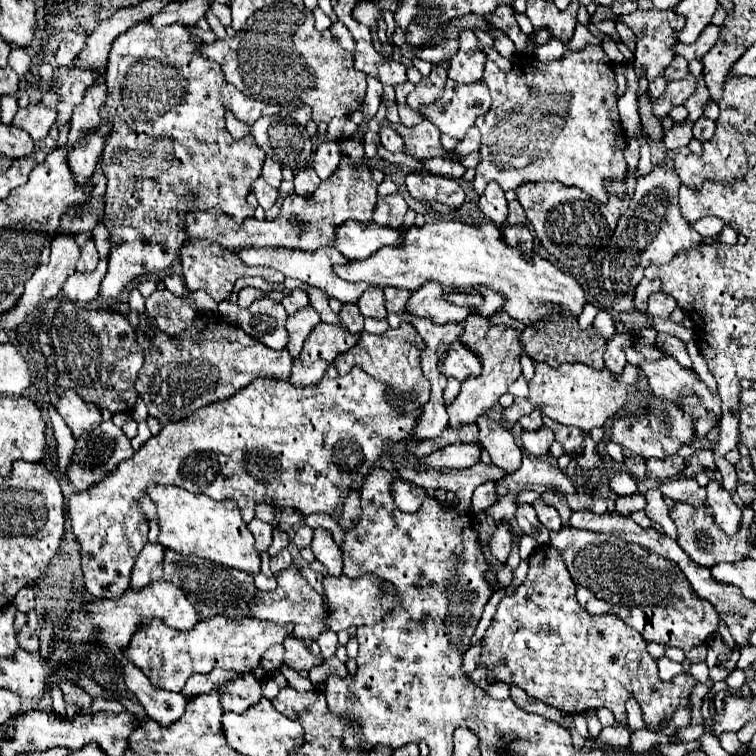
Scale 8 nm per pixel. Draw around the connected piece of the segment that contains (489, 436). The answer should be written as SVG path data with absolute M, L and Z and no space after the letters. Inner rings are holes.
M486 416L478 420L478 428L480 428L478 442L490 452L492 462L504 468L506 472L518 470L522 462L522 450L516 446L510 430L504 428L500 422Z

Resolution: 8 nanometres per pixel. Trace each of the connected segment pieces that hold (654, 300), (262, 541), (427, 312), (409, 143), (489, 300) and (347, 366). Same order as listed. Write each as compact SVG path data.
M656 292L656 294L650 294L650 300L648 300L648 314L652 318L662 318L662 320L668 320L672 310L676 308L676 300L664 292Z
M252 520L250 524L248 524L248 528L250 528L250 532L254 534L254 540L256 540L256 550L258 552L264 552L268 546L270 546L270 542L272 542L272 526L268 524L268 522L262 522L262 520Z
M426 282L420 290L412 292L412 296L408 298L406 314L416 316L416 318L430 318L436 324L466 320L466 316L472 312L472 308L456 306L456 304L444 300L446 292L448 292L448 288L444 288L436 282Z
M424 118L416 128L404 128L404 124L392 124L406 142L406 154L414 156L416 160L422 158L434 158L434 156L446 156L442 144L440 144L440 130Z
M480 286L480 292L482 292L482 296L484 296L484 304L476 306L476 310L478 310L480 314L492 316L496 310L502 308L502 302L504 302L502 294L498 294L498 292L494 292L494 290L486 290L486 288L482 288L482 286Z
M402 322L398 328L388 328L384 334L362 332L356 346L340 354L334 366L338 368L338 372L350 372L352 366L360 366L364 372L368 372L376 380L392 386L392 394L390 394L392 404L400 412L412 412L418 406L424 406L430 398L428 378L424 376L422 364L420 364L422 350L424 350L424 340L420 338L420 334L416 334L416 328L408 322Z

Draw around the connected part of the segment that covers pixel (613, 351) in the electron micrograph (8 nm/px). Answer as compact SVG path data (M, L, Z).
M616 332L616 338L612 338L612 342L608 342L608 348L604 354L604 366L608 370L612 370L614 374L620 374L626 364L624 346L634 346L632 336L626 332Z

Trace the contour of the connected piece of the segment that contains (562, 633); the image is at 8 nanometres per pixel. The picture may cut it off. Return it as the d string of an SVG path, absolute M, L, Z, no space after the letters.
M548 544L538 546L528 558L528 576L516 588L516 594L500 600L496 616L482 638L482 646L482 666L486 666L496 680L516 684L528 696L566 714L580 714L606 706L614 712L618 724L626 724L624 704L628 698L636 698L642 708L644 724L652 730L662 730L670 724L680 706L692 710L690 694L698 682L688 672L674 676L668 682L660 680L656 660L646 652L646 640L636 630L626 626L616 614L590 616L576 600L576 588L562 554Z

